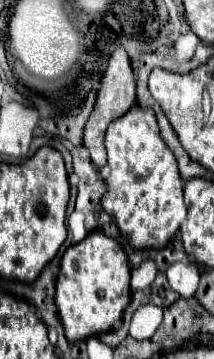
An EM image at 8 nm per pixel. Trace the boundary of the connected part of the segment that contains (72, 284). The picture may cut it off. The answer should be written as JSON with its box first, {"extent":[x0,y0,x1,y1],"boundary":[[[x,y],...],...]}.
{"extent":[55,232,131,342],"boundary":[[[89,232],[85,240],[67,248],[59,266],[55,302],[69,342],[109,332],[121,324],[123,310],[131,300],[129,274],[131,268],[121,244],[103,232]]]}

